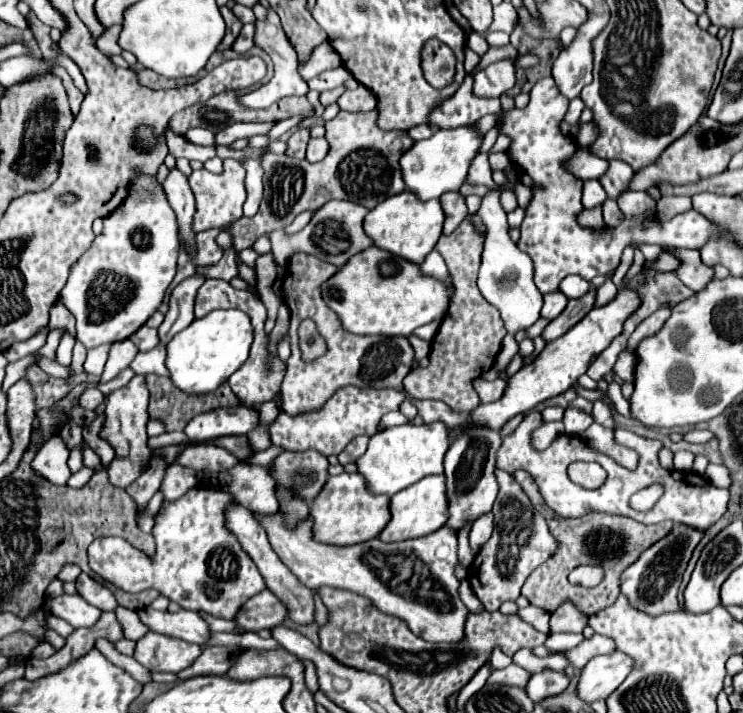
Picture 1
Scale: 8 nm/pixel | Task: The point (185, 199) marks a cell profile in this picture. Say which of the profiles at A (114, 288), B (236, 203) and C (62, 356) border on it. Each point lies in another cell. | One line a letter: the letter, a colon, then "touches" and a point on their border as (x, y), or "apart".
A: touches (172, 210)
B: touches (195, 205)
C: apart

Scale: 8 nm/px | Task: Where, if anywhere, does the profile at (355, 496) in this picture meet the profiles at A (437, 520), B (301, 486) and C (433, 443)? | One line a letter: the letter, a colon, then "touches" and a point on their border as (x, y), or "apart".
A: touches (388, 519)
B: touches (319, 490)
C: touches (368, 489)

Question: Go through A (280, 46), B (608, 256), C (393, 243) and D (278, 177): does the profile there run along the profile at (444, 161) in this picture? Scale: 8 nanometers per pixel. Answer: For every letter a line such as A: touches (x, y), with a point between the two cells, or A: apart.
A: apart
B: touches (454, 128)
C: touches (418, 199)
D: touches (400, 167)

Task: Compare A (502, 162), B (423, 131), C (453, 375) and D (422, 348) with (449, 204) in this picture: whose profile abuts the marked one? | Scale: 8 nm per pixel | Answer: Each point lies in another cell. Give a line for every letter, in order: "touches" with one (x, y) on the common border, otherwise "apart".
A: apart
B: apart
C: touches (457, 226)
D: apart

